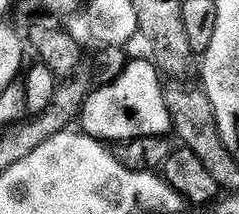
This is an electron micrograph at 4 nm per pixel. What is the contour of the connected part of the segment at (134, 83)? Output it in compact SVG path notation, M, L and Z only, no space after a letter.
M130 58L114 80L101 83L86 94L79 112L79 127L86 135L102 141L128 141L139 136L165 135L170 132L163 79L148 58Z

